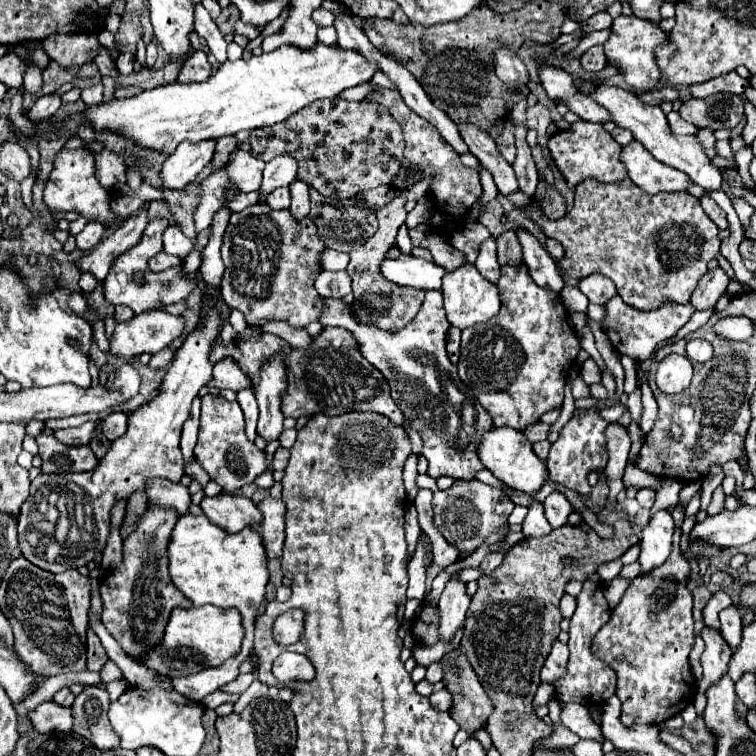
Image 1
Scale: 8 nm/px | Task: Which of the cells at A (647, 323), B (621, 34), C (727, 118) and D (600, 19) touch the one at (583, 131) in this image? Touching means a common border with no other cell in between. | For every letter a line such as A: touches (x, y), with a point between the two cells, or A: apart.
A: apart
B: apart
C: apart
D: apart

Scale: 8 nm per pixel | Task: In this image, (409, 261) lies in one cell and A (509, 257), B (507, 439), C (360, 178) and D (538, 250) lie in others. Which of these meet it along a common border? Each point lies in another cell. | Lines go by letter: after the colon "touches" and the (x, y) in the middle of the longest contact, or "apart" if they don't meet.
A: apart
B: apart
C: apart
D: apart

